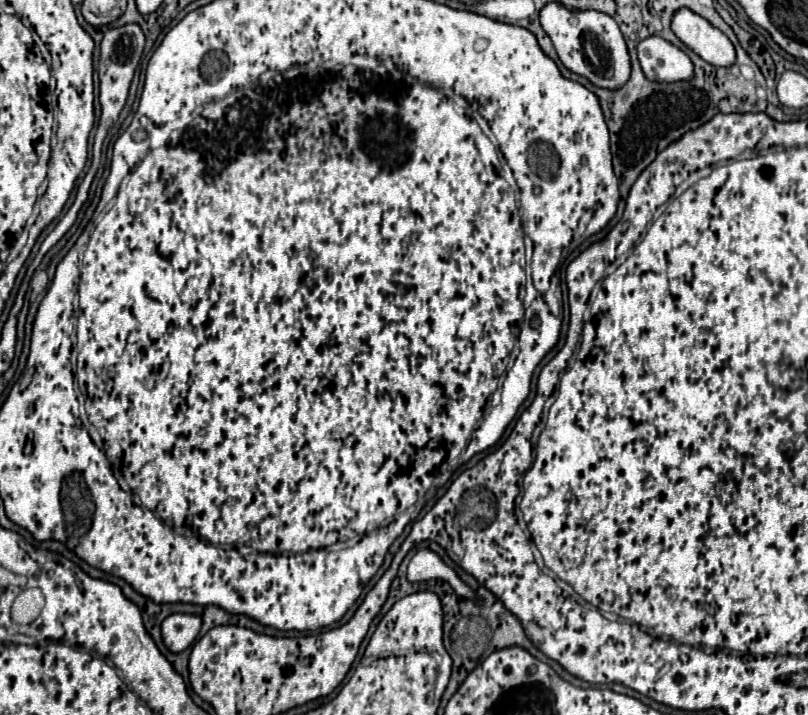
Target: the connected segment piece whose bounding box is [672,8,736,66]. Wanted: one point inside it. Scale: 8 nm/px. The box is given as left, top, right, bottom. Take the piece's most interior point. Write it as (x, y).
(709, 43)

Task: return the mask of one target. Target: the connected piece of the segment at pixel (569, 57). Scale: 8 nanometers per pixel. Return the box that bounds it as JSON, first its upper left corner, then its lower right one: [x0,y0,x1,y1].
[540,2,630,90]

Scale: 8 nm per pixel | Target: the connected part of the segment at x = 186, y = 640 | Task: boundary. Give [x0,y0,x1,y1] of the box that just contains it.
[162,614,200,652]

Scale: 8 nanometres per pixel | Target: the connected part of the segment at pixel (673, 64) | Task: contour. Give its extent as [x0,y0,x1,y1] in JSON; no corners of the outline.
[636,36,694,82]

